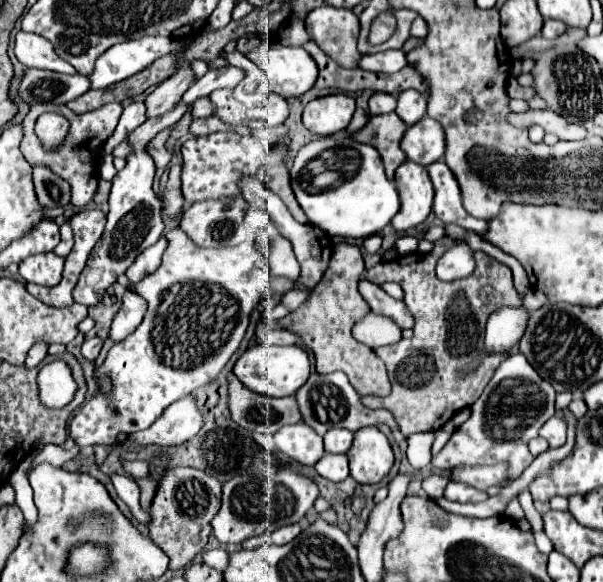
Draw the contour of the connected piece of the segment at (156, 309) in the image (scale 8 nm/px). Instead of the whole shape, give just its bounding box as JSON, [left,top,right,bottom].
[69,226,269,448]

